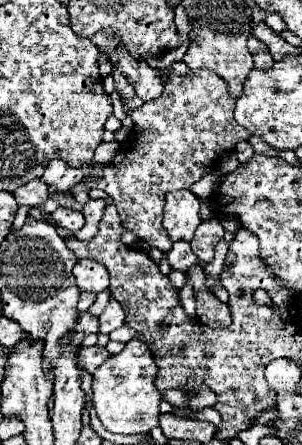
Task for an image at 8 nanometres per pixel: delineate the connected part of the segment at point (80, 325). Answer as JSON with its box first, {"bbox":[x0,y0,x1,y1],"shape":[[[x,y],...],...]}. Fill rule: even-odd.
{"bbox":[65,313,99,339],"shape":[[[81,313],[79,319],[77,319],[77,323],[75,323],[75,329],[73,329],[65,339],[73,339],[75,333],[79,333],[79,331],[83,331],[85,335],[89,335],[89,333],[97,333],[97,327],[99,327],[99,323],[97,323],[95,317],[91,317],[89,313]]]}

